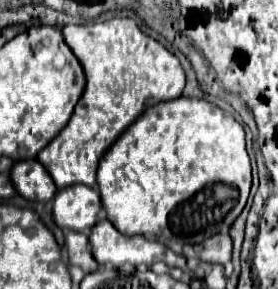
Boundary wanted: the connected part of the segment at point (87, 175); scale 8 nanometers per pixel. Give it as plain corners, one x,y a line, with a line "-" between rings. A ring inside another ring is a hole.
111,18
79,26
69,24
63,28
63,36
85,70
87,86
69,124
37,154
37,160
45,164
57,188
65,188
67,184
95,186
95,174
103,154
145,108
181,96
185,70
175,54
143,34
131,18

